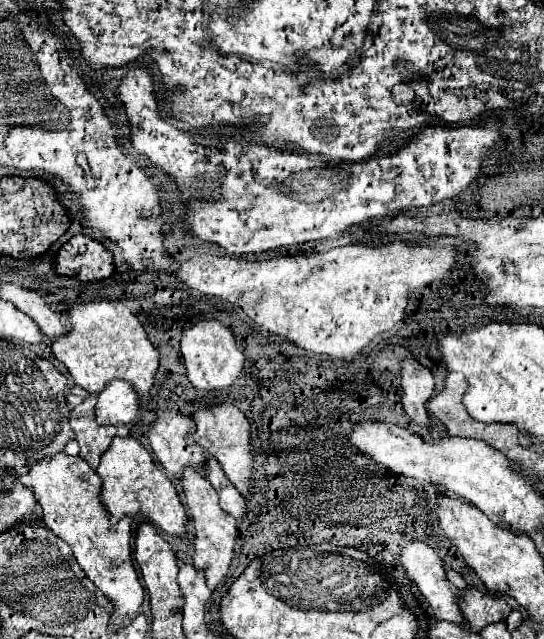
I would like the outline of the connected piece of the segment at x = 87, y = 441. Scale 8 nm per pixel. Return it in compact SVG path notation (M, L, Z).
M88 395L88 399L84 399L82 405L74 407L70 415L70 425L76 431L78 445L82 447L82 459L86 459L86 463L92 469L98 467L102 453L110 447L116 435L118 437L130 435L130 429L126 425L116 425L116 427L98 425L94 419L94 403L96 403L96 395Z

